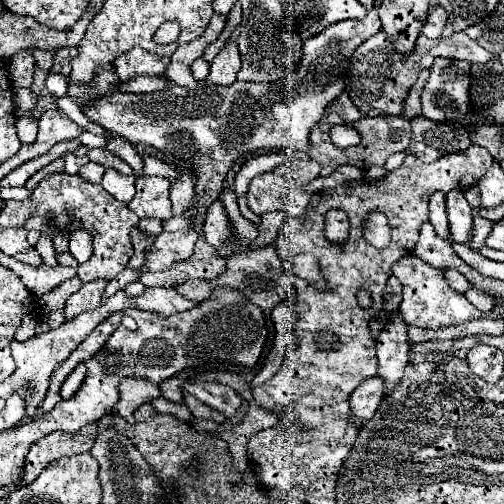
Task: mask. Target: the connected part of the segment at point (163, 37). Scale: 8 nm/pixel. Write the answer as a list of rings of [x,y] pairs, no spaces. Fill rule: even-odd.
[[[165,22],[157,34],[155,34],[155,42],[157,44],[171,44],[171,42],[177,42],[177,36],[179,36],[179,26],[177,22]]]

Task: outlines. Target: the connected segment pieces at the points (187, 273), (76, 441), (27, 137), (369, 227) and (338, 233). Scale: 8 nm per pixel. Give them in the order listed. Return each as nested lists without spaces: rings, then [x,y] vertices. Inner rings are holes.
[[[199,236],[195,244],[195,252],[189,260],[184,260],[173,264],[171,268],[161,270],[161,272],[145,272],[143,274],[143,284],[146,287],[164,286],[173,287],[191,278],[215,278],[225,270],[223,258],[215,256],[215,248],[209,248],[203,236]]]
[[[89,424],[85,428],[81,428],[81,432],[77,434],[69,434],[69,432],[51,432],[49,436],[37,440],[31,450],[29,456],[25,460],[25,478],[23,478],[23,486],[31,484],[41,470],[63,457],[71,457],[73,454],[81,454],[89,452],[95,441],[95,424]]]
[[[23,112],[17,118],[17,134],[23,144],[34,142],[38,132],[38,119],[31,112]]]
[[[371,212],[365,220],[363,236],[371,246],[387,248],[391,244],[391,226],[387,222],[387,216],[381,212]]]
[[[329,210],[325,214],[325,236],[331,242],[343,242],[347,240],[349,232],[349,220],[343,210]]]

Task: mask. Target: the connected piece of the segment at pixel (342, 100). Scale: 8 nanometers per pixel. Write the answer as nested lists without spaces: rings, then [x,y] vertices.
[[[343,92],[341,96],[337,96],[329,106],[327,106],[327,112],[325,114],[339,114],[345,122],[357,122],[359,118],[363,118],[363,114],[359,112],[359,108],[349,100],[347,92]]]

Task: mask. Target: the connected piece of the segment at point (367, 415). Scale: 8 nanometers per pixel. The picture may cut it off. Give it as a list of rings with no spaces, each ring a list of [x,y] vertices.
[[[373,376],[371,380],[359,384],[351,394],[351,416],[361,422],[369,422],[381,400],[383,400],[383,382],[379,380],[379,376]]]

